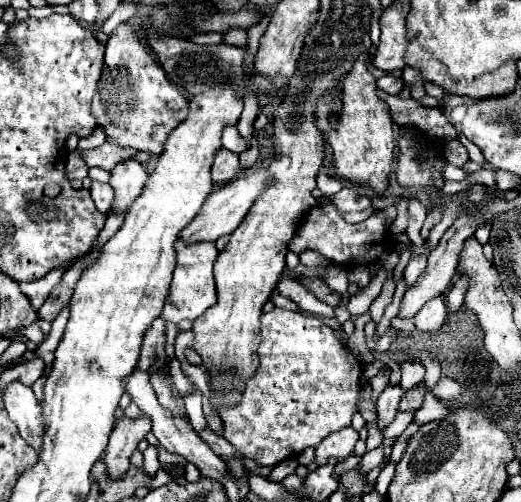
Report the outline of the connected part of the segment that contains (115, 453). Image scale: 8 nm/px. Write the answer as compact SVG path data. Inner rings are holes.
M143 413L137 419L123 417L115 421L113 433L109 437L109 445L103 451L103 463L107 465L107 473L113 479L121 479L129 469L129 457L137 449L139 441L151 431L151 419Z

